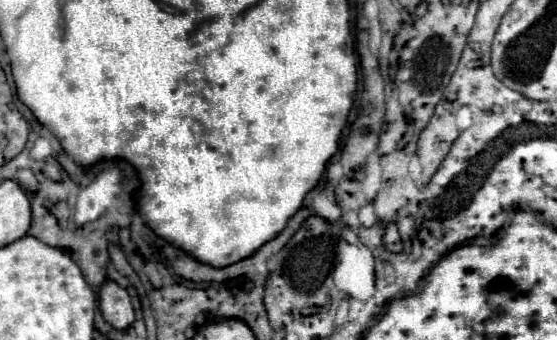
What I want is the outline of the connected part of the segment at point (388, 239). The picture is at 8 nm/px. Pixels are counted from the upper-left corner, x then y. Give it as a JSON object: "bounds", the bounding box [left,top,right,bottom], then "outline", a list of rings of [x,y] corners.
{"bounds":[383,223,403,253],"outline":[[[389,223],[389,225],[387,225],[385,235],[383,235],[383,245],[385,245],[385,249],[391,251],[391,253],[401,253],[401,251],[403,251],[401,237],[399,237],[399,233],[397,233],[395,223]]]}

